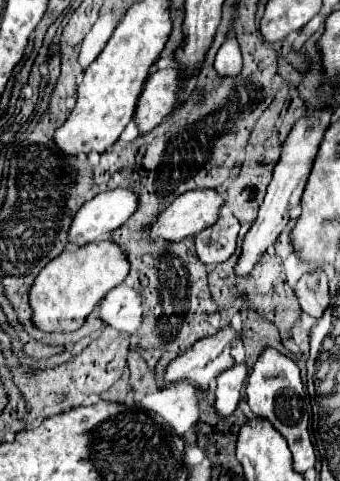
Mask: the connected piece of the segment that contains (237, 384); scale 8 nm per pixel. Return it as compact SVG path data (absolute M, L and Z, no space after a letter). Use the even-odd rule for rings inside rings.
M247 363L233 365L231 369L227 369L225 373L221 373L217 377L217 391L215 391L217 403L215 403L215 407L221 417L229 417L237 409L245 377L247 377Z

